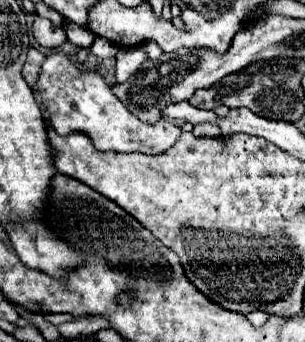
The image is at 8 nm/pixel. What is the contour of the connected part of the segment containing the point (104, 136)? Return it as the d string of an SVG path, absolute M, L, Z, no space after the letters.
M63 53L45 57L39 79L31 91L43 111L43 119L49 121L59 135L85 133L99 151L137 151L145 155L157 155L165 153L181 135L181 129L165 119L155 125L139 121L125 109L125 105L121 105L97 71L87 69Z

